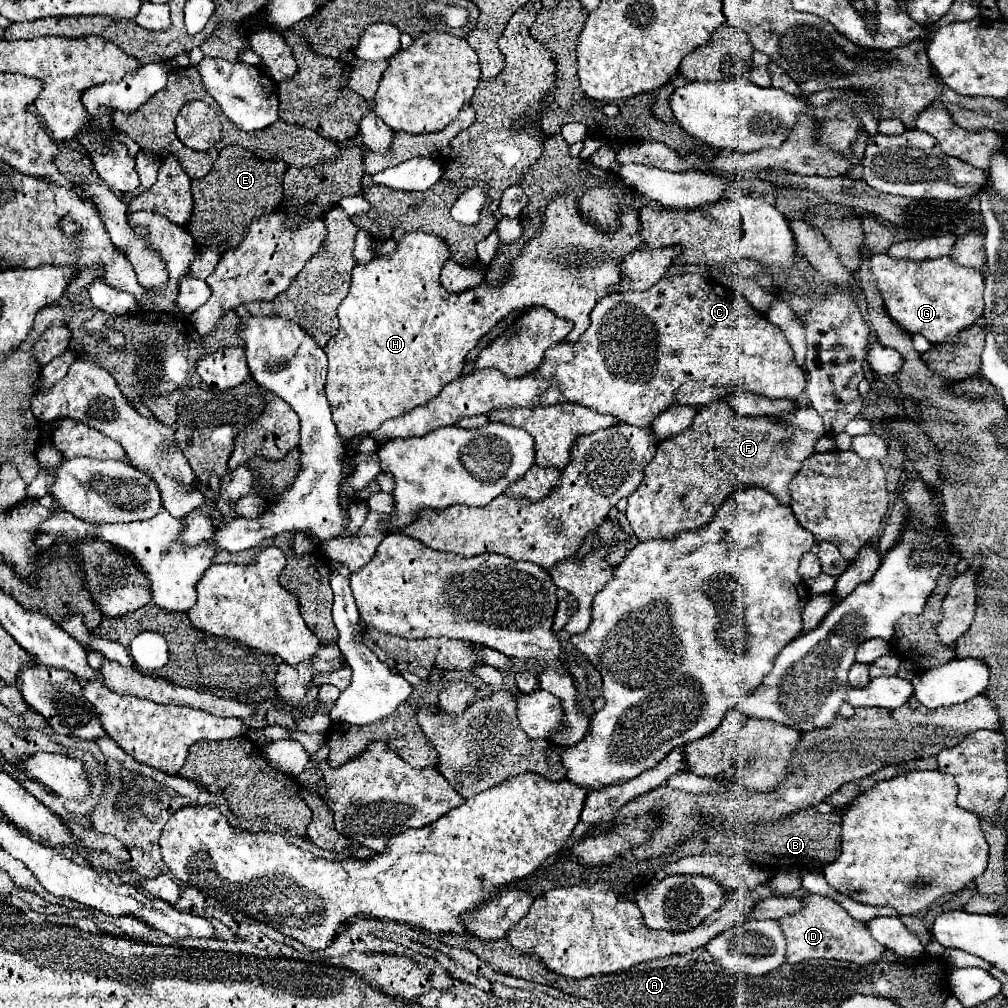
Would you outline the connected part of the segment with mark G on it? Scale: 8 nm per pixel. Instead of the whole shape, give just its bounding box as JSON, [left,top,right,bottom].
[870,254,984,344]

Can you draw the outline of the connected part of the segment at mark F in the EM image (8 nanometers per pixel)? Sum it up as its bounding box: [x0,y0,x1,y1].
[626,400,824,542]

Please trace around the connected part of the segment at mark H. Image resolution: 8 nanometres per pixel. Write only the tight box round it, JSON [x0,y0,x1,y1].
[324,194,642,438]

